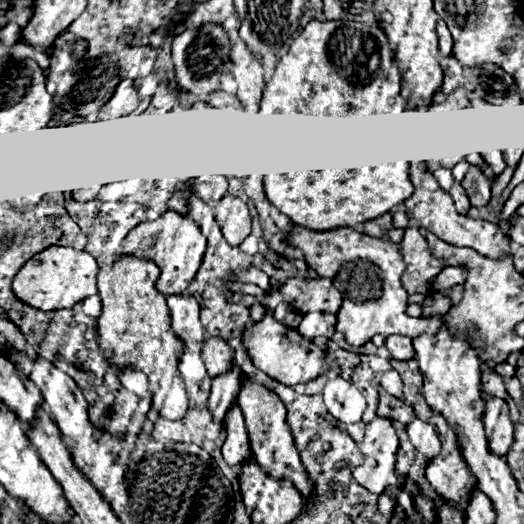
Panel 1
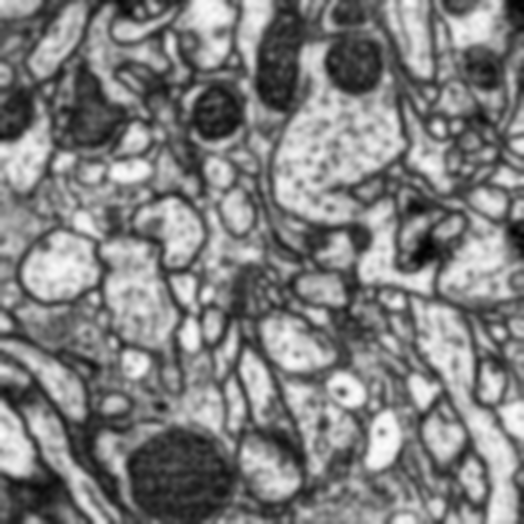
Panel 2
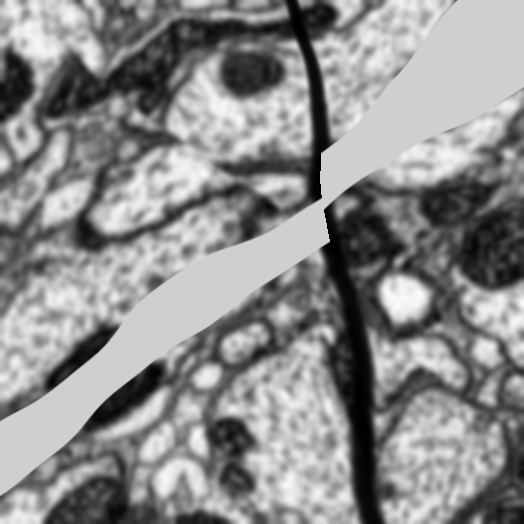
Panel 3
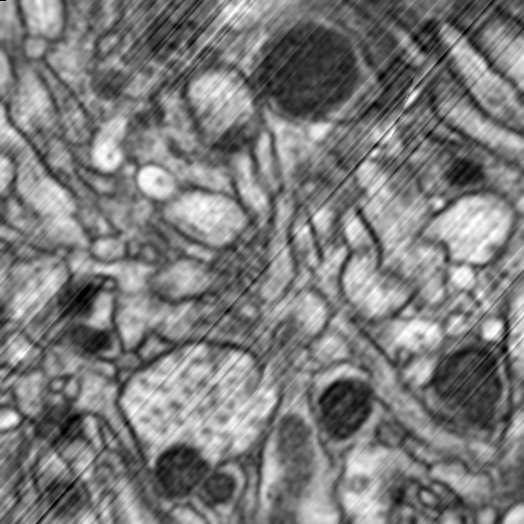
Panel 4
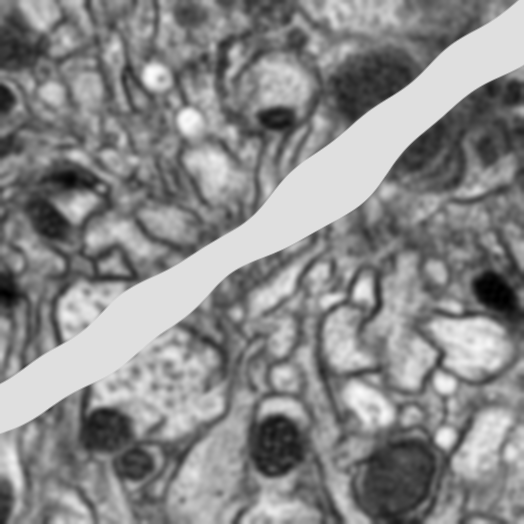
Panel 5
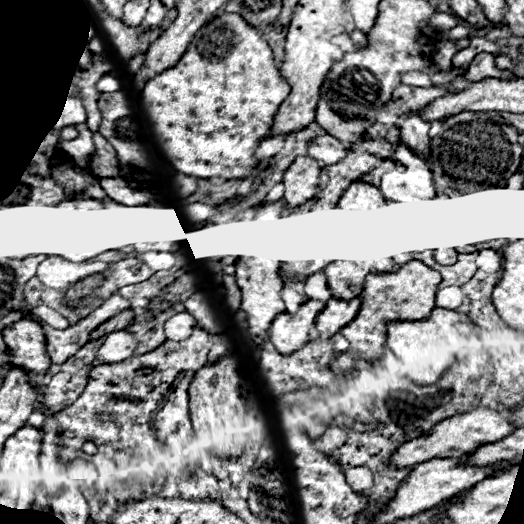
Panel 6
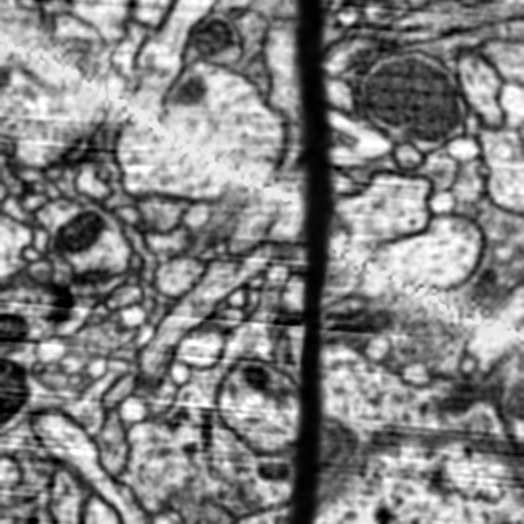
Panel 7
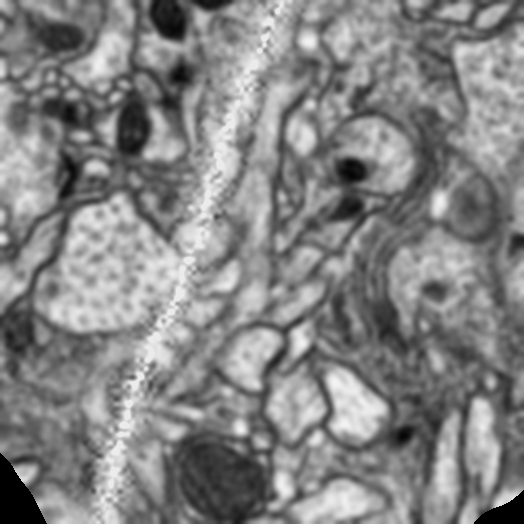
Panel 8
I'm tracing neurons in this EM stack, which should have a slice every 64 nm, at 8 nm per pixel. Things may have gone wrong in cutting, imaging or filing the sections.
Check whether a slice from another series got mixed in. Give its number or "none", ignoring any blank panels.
3

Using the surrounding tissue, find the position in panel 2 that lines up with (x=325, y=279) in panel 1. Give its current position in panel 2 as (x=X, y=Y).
(x=328, y=274)

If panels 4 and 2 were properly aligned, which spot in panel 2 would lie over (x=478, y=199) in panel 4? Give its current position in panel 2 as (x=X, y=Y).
(x=56, y=293)

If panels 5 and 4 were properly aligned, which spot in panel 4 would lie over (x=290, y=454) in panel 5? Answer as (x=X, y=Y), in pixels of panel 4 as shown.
(x=355, y=410)

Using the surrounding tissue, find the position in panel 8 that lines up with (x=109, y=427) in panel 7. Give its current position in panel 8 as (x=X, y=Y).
(x=309, y=18)

